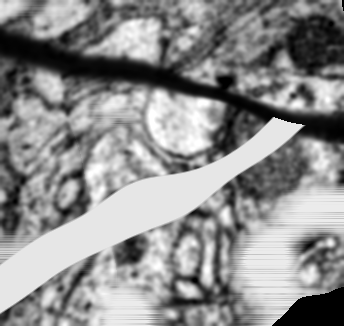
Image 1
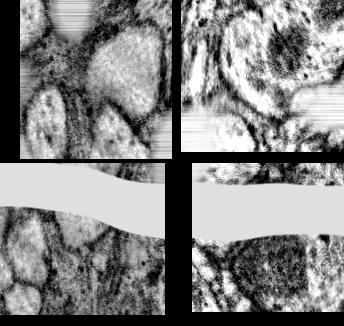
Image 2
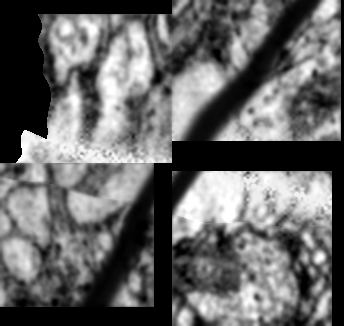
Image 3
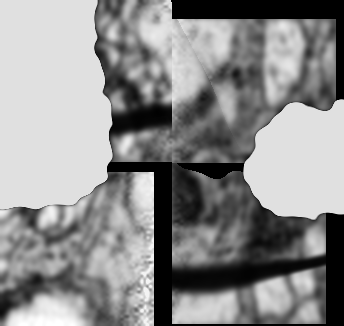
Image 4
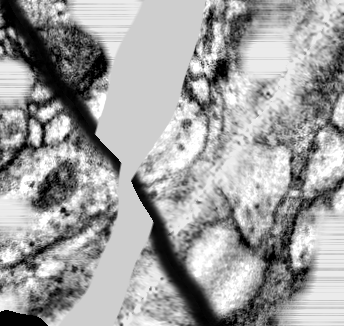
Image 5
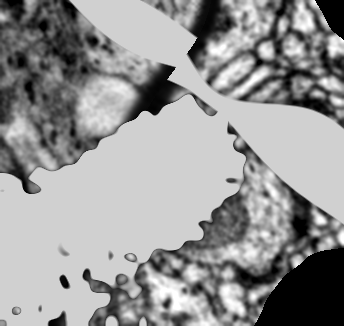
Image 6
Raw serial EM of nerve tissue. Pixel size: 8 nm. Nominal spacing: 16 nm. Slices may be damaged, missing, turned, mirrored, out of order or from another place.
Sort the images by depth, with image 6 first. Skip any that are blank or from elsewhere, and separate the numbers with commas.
6, 1, 5, 2, 4, 3

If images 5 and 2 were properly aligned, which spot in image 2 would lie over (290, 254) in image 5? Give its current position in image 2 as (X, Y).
(62, 96)

